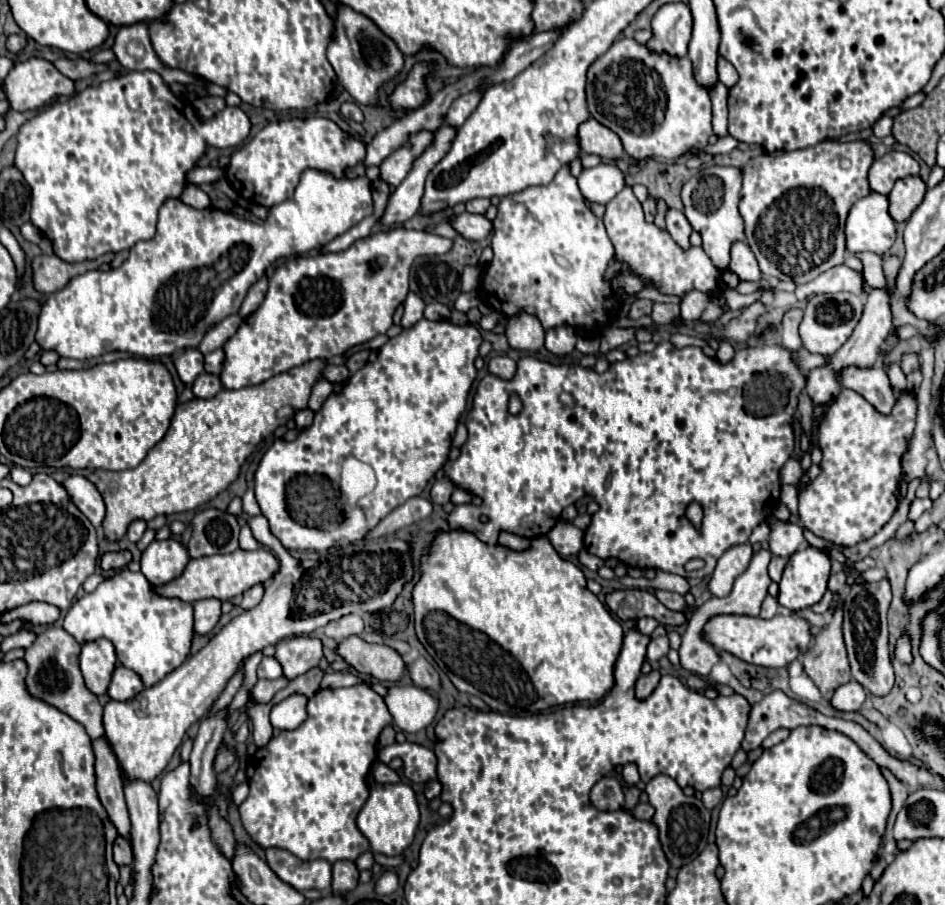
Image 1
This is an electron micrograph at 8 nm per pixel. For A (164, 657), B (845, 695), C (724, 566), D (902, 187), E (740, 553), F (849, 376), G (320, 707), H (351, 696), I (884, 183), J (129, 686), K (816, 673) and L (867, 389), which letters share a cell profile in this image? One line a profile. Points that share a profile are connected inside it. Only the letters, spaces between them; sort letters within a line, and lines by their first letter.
A
B
C E
D
F L
G H
I
J
K

